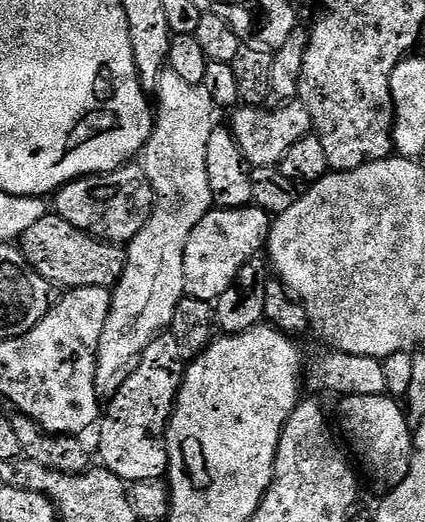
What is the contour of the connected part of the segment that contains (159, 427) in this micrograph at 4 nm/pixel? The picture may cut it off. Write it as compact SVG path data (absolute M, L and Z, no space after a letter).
M157 336L144 350L128 378L116 394L109 397L107 404L110 405L107 408L105 405L97 429L101 467L127 482L162 480L167 475L170 463L166 430L170 427L170 416L174 413L174 403L178 401L186 369L180 345L174 336Z

